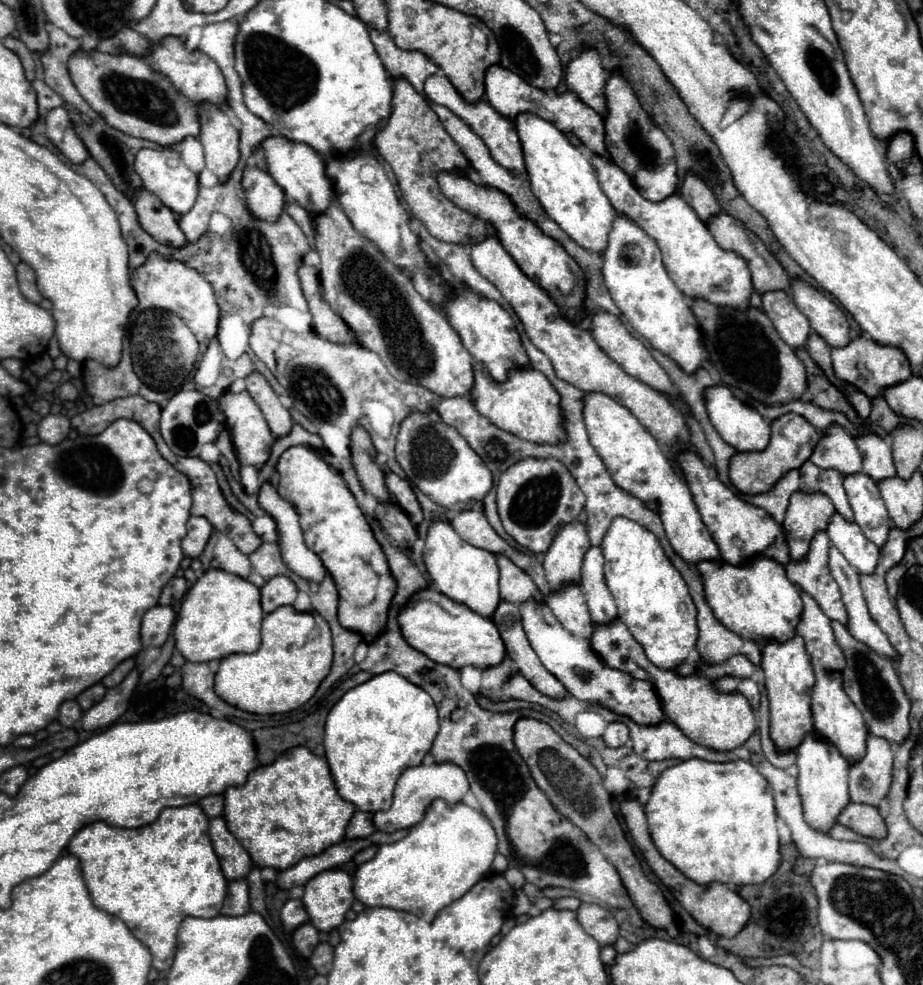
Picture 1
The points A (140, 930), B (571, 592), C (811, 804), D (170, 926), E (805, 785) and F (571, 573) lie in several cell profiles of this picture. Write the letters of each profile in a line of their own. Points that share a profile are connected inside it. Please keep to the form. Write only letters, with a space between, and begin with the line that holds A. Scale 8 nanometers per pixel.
A D
B
C E
F

